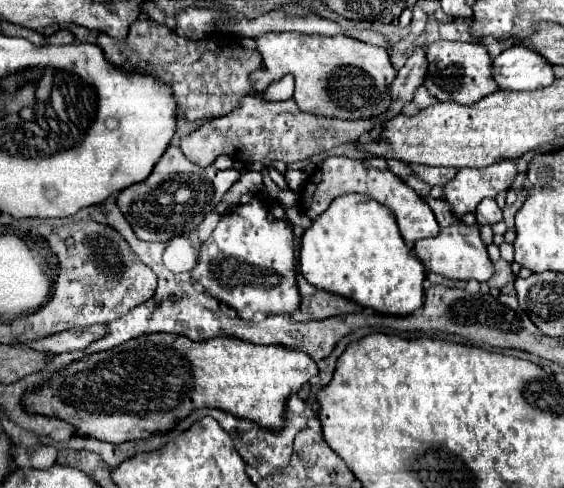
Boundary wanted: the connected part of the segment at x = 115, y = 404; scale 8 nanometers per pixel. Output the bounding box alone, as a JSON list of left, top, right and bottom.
[23,334,319,444]

